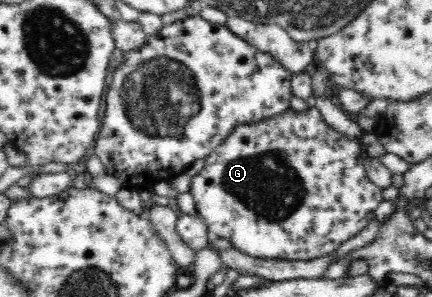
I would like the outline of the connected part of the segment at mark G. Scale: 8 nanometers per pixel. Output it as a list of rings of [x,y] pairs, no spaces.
[[[310,108],[306,112],[296,112],[296,110],[290,109],[286,114],[280,114],[278,117],[238,126],[236,130],[232,131],[230,138],[222,146],[218,146],[214,150],[214,154],[210,154],[210,157],[206,158],[202,171],[192,177],[189,193],[194,197],[195,210],[206,222],[211,237],[226,238],[230,241],[232,248],[250,257],[266,260],[306,261],[331,254],[342,242],[346,242],[362,232],[373,220],[373,213],[383,199],[382,189],[366,176],[364,163],[368,158],[359,142],[350,140],[343,134],[334,131],[332,127],[327,126],[318,108]]]

